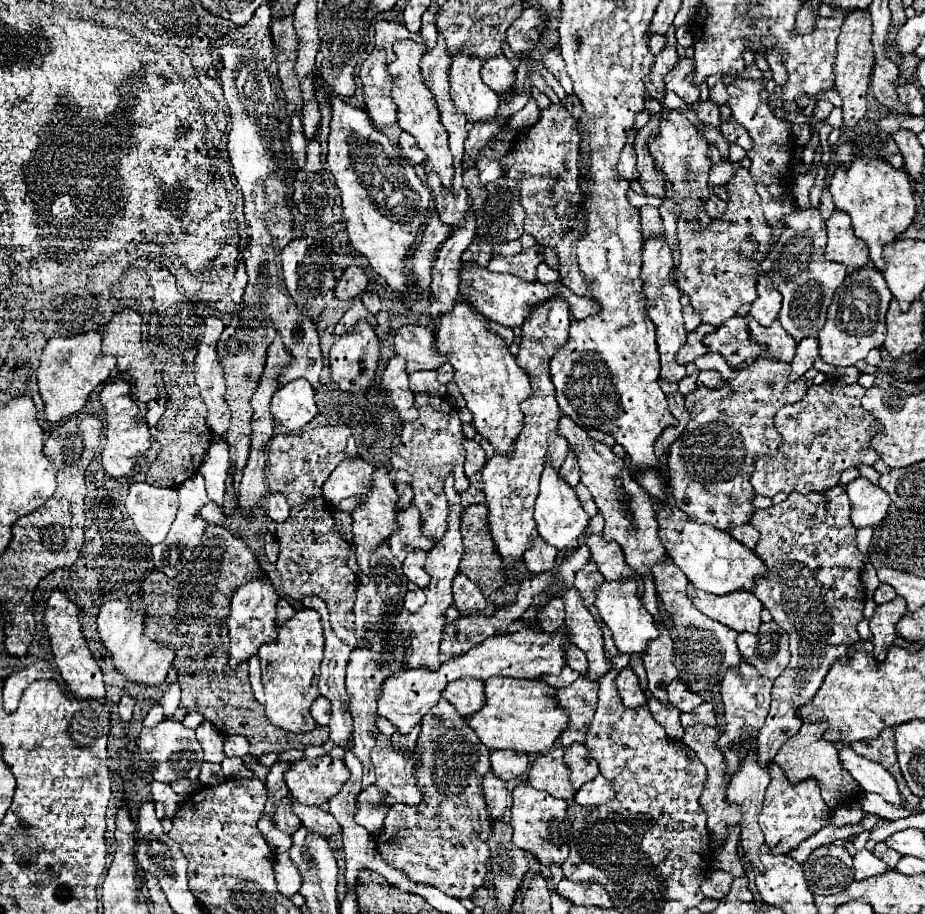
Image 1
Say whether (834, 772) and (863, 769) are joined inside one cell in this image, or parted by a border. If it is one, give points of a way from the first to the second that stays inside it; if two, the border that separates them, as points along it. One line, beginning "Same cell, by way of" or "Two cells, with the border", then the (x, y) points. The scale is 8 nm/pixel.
Two cells, with the border (839, 746), (839, 758), (841, 759), (843, 766), (853, 775), (853, 778), (855, 778), (855, 780), (857, 780), (857, 782), (862, 786), (863, 792)

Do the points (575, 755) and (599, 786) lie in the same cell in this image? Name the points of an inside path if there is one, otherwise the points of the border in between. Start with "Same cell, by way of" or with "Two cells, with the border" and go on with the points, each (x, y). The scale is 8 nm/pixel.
Two cells, with the border (576, 791), (579, 791), (583, 784), (590, 782), (593, 778), (595, 778), (595, 776), (598, 776), (600, 773)

